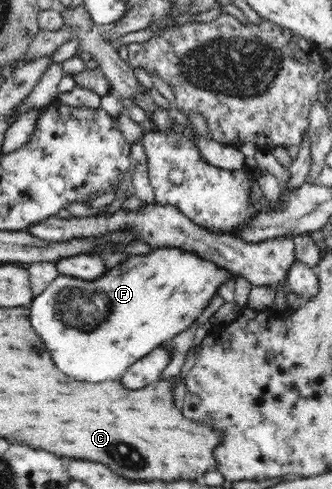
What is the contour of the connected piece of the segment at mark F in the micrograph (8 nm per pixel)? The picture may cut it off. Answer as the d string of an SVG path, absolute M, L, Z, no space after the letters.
M154 249L147 255L132 255L93 281L58 275L42 294L32 299L29 306L31 326L48 346L56 366L70 378L82 382L116 380L150 350L184 332L198 314L202 314L208 300L216 296L218 286L233 277L230 271L200 259L198 255L180 249Z

